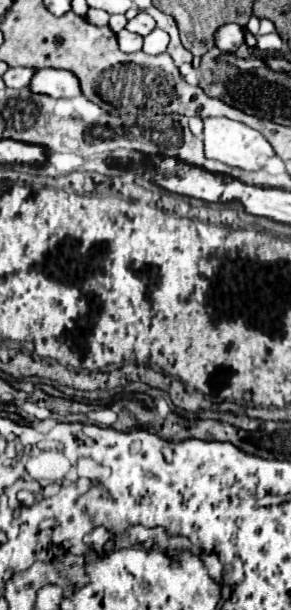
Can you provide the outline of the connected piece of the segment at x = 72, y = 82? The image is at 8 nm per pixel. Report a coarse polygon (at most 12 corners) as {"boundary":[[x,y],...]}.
{"boundary":[[38,70],[30,82],[34,92],[52,98],[82,94],[72,72]]}

